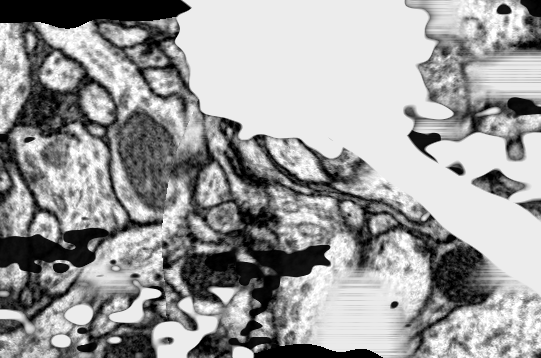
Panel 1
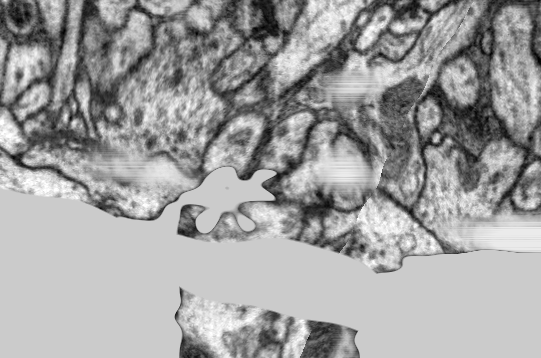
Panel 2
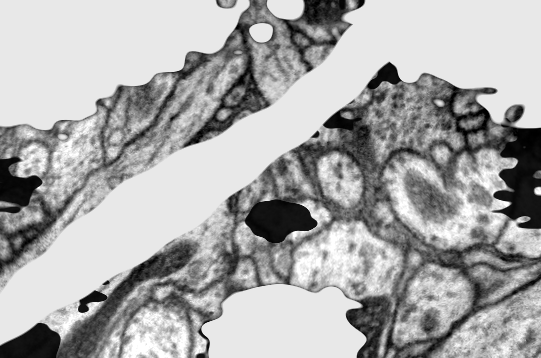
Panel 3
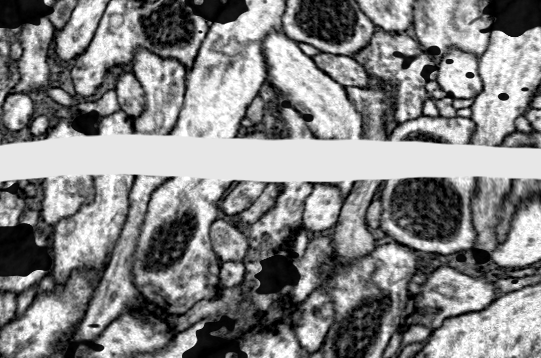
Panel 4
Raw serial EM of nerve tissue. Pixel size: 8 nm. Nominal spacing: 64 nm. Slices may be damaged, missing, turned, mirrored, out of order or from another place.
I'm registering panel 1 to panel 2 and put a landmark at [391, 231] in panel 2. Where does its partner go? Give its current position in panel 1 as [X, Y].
[149, 247]

